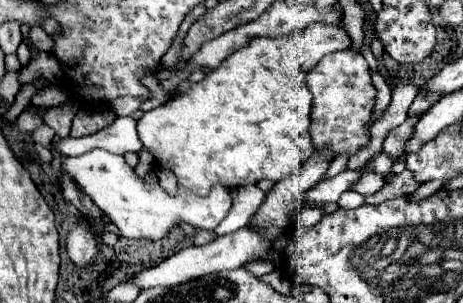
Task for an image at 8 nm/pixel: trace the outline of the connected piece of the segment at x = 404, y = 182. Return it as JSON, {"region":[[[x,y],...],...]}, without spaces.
{"region":[[[401,170],[401,172],[393,174],[379,192],[375,192],[373,196],[367,196],[365,202],[367,202],[367,204],[379,204],[379,202],[389,200],[389,198],[413,194],[417,188],[419,188],[419,184],[415,184],[415,178],[411,176],[411,172]]]}

